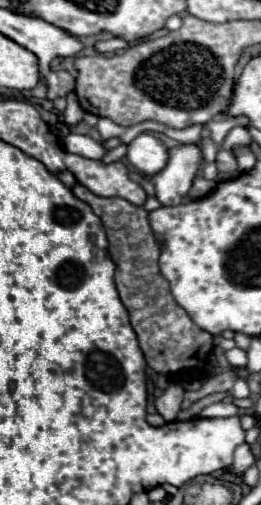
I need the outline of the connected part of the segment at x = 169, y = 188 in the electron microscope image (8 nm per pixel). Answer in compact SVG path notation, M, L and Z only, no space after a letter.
M180 145L170 149L168 165L154 175L156 199L162 205L180 205L192 187L192 177L202 165L202 155L198 145Z

